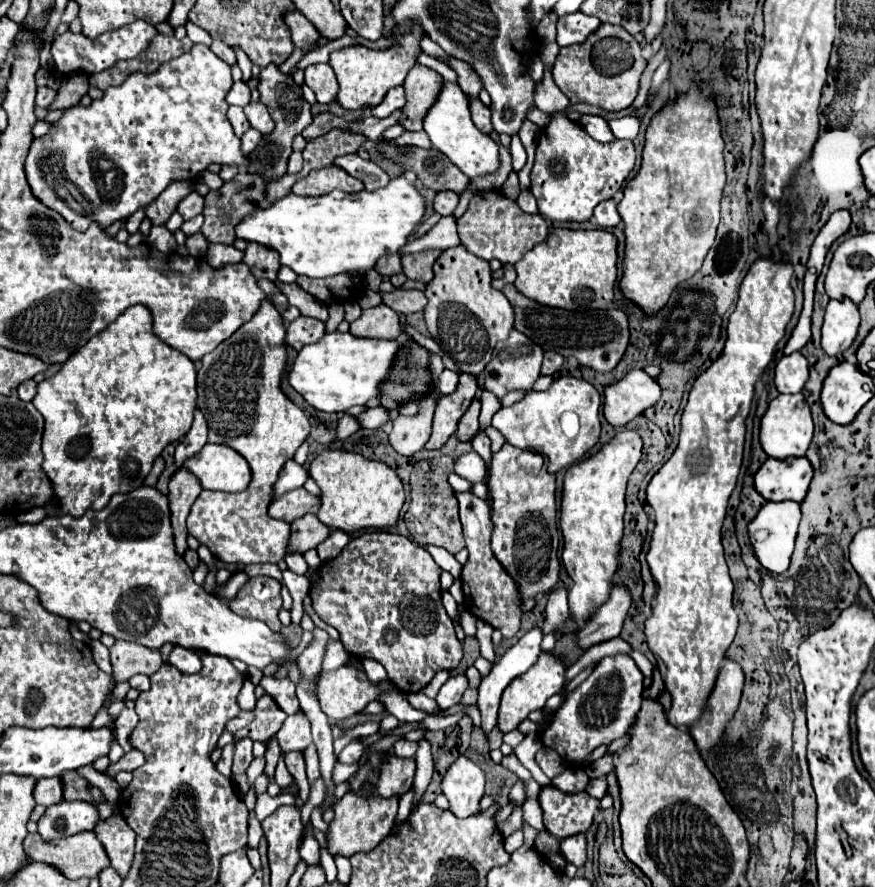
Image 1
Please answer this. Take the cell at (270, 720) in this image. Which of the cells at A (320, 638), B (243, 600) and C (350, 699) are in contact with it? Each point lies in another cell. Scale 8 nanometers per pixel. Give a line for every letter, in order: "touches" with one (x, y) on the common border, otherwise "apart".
A: apart
B: apart
C: apart

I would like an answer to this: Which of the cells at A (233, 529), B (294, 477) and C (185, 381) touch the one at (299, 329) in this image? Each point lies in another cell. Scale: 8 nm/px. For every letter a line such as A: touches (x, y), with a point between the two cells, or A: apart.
A: touches (286, 333)
B: apart
C: apart

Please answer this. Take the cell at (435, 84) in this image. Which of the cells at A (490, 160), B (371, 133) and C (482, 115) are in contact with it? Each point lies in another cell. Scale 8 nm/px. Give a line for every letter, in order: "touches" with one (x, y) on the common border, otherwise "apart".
A: touches (432, 105)
B: touches (400, 115)
C: apart

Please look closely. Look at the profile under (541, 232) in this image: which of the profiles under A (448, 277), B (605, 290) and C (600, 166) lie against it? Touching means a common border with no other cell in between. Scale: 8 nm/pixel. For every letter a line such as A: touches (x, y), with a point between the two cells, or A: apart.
A: touches (474, 254)
B: touches (532, 247)
C: touches (543, 216)

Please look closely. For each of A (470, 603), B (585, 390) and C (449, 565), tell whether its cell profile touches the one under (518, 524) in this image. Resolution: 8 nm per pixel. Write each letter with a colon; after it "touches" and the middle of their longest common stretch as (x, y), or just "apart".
A: touches (500, 562)
B: touches (514, 445)
C: apart

